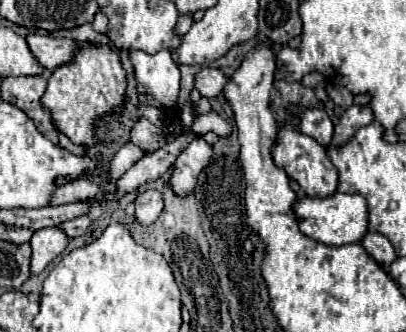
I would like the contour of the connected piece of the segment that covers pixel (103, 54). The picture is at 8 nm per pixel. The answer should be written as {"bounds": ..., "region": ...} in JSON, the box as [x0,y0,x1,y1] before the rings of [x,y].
{"bounds":[41,43,125,145],"region":[[[89,43],[87,47],[77,47],[75,57],[69,63],[59,65],[57,69],[51,71],[49,79],[47,79],[47,89],[41,97],[43,107],[51,113],[51,119],[55,123],[55,127],[67,135],[75,145],[95,145],[95,129],[93,123],[97,117],[109,113],[109,111],[117,111],[125,101],[125,69],[119,61],[119,55],[107,47],[107,45],[95,45]]]}

